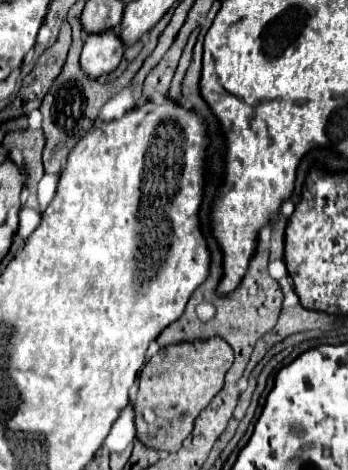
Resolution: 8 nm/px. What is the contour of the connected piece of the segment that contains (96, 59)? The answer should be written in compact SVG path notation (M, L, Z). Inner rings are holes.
M114 30L96 32L88 34L84 40L80 64L88 76L100 78L104 74L110 74L120 64L122 54L124 44L120 44L120 38L116 36Z

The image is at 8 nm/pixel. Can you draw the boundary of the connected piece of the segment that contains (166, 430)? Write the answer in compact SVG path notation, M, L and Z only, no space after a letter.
M220 338L184 340L160 348L142 368L138 378L138 394L134 400L136 436L150 448L178 452L184 438L192 432L196 416L222 388L232 360L234 352L228 348L226 340Z

